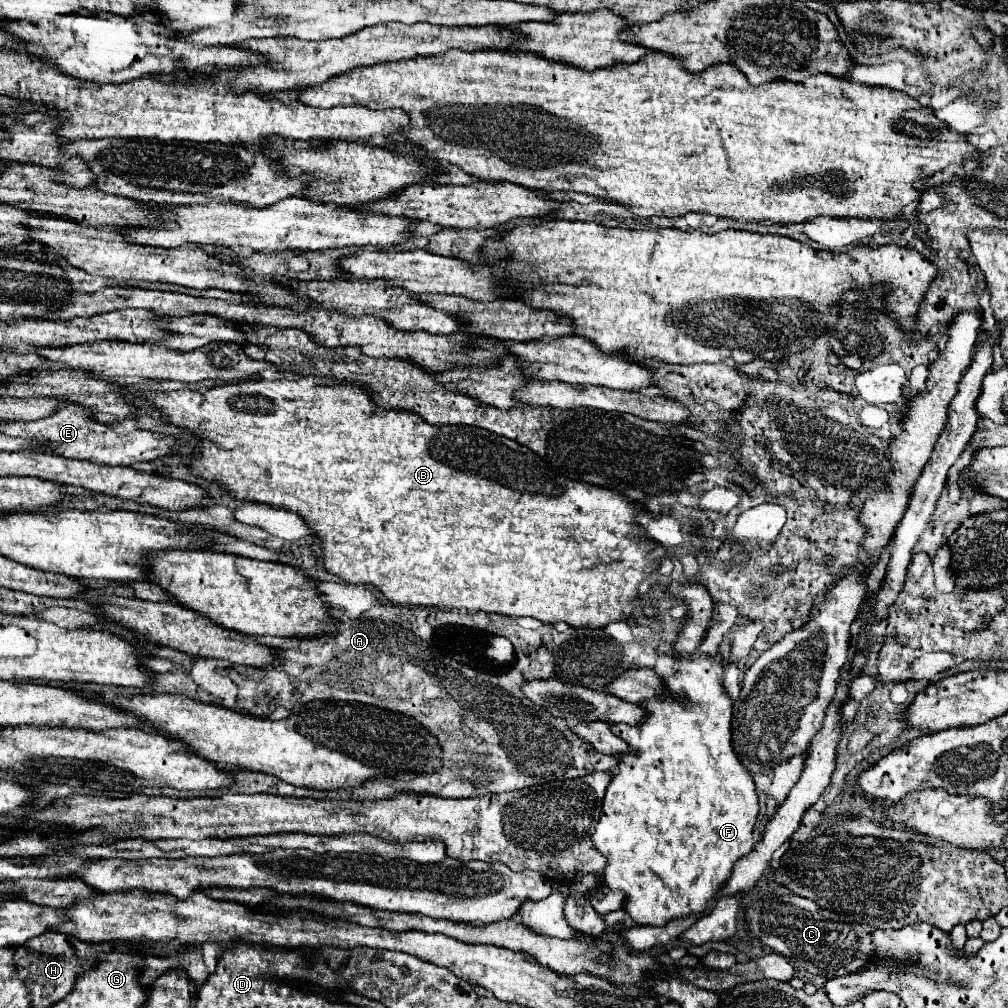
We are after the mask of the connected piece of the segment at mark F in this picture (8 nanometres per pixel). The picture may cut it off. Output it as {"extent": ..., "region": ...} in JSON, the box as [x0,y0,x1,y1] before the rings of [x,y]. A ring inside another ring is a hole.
{"extent":[591,582,759,926],"region":[[[671,582],[667,594],[669,598],[683,600],[687,606],[687,620],[673,644],[677,668],[673,676],[661,676],[665,684],[663,698],[655,696],[639,704],[645,710],[641,724],[611,724],[611,732],[629,744],[629,752],[617,758],[619,772],[607,786],[603,816],[591,836],[595,848],[607,858],[605,882],[609,888],[621,888],[629,896],[629,908],[625,912],[637,924],[651,926],[663,926],[673,918],[699,914],[707,908],[707,902],[727,882],[733,864],[753,850],[755,842],[751,832],[759,814],[753,778],[731,744],[733,702],[723,688],[723,656],[719,652],[701,652],[701,642],[705,640],[713,614],[711,596],[699,582]]]}

